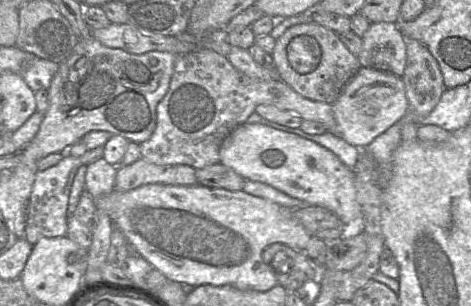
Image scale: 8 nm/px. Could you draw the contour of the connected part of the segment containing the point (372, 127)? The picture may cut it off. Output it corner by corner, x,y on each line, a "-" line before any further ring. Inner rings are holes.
361,67
332,104
338,135
347,143
364,149
377,136
400,121
409,111
401,77
374,68

